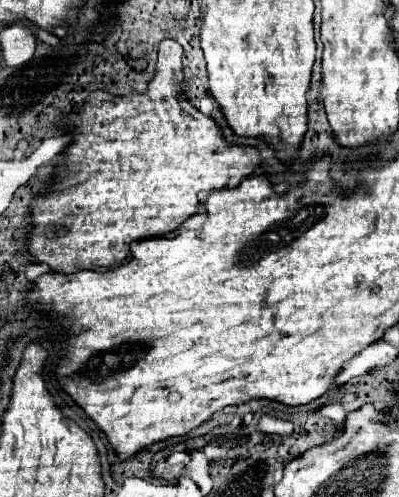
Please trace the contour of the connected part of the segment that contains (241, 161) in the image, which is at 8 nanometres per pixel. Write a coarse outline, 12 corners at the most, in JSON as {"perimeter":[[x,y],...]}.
{"perimeter":[[159,45],[145,93],[67,119],[29,253],[107,271],[175,231],[199,191],[261,165],[179,91]]}

